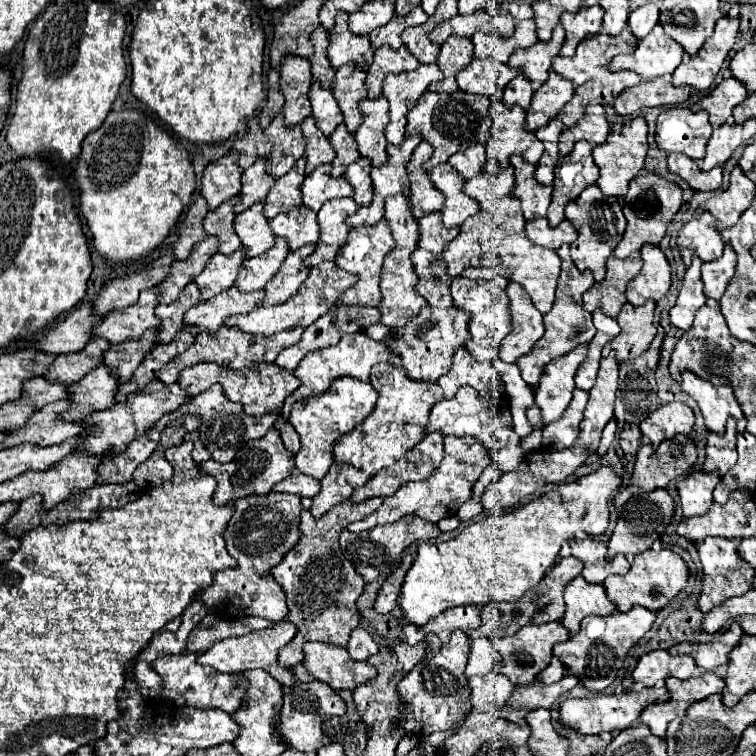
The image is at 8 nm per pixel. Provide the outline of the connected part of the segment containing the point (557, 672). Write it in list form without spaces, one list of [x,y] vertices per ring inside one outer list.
[[[553,657],[551,659],[551,663],[549,663],[549,667],[543,671],[543,673],[539,673],[537,675],[537,679],[533,681],[533,683],[547,683],[547,685],[551,685],[551,683],[555,683],[555,681],[559,681],[561,677],[565,675],[565,669],[563,669],[563,663],[557,659],[557,657]]]

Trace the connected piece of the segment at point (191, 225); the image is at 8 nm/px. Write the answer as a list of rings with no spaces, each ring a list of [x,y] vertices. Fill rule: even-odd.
[[[197,197],[193,205],[189,207],[181,227],[179,227],[179,237],[173,243],[173,257],[175,261],[183,261],[189,257],[189,251],[193,249],[195,243],[205,239],[203,231],[203,217],[207,215],[207,203],[203,197]]]

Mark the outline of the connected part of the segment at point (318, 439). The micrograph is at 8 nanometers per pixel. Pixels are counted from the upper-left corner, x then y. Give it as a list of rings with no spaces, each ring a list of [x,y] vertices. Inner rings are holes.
[[[341,377],[331,383],[327,391],[321,395],[307,397],[299,403],[295,403],[291,411],[291,425],[301,437],[301,449],[295,455],[295,465],[303,475],[309,475],[313,479],[323,479],[333,463],[333,445],[335,441],[351,431],[355,425],[359,425],[375,407],[377,403],[377,393],[371,387],[371,383],[363,383],[351,377]]]

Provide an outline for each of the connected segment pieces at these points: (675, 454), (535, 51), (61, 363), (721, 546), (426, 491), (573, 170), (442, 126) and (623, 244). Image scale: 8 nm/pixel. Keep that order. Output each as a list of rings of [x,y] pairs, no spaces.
[[[691,439],[663,443],[659,447],[641,445],[637,451],[631,483],[645,491],[667,487],[671,481],[685,477],[695,461],[697,449]]]
[[[561,25],[555,27],[553,39],[547,43],[537,41],[529,49],[517,49],[511,59],[507,61],[507,67],[511,69],[521,69],[521,73],[535,85],[543,85],[549,77],[551,61],[559,53],[561,45],[565,41],[565,31]]]
[[[91,339],[81,351],[71,355],[59,355],[55,363],[51,363],[51,371],[47,371],[47,375],[43,377],[51,379],[53,383],[71,385],[87,375],[91,369],[101,365],[101,355],[107,347],[109,343],[105,339]]]
[[[719,537],[697,543],[699,561],[703,565],[703,589],[701,589],[701,597],[697,601],[697,609],[701,613],[707,613],[707,611],[711,611],[713,605],[719,605],[725,599],[743,595],[751,589],[751,579],[753,579],[755,571],[749,567],[749,563],[739,559],[737,545],[739,545],[739,539],[719,539]]]
[[[445,437],[445,455],[441,465],[437,467],[437,471],[427,479],[427,481],[417,481],[417,483],[407,483],[403,485],[393,497],[383,499],[381,507],[371,513],[369,517],[365,517],[363,521],[351,523],[347,529],[349,531],[367,531],[371,527],[377,525],[387,525],[387,523],[395,523],[399,517],[405,515],[417,515],[421,519],[427,519],[431,523],[437,523],[439,519],[445,517],[453,517],[457,513],[457,509],[471,499],[473,493],[473,485],[479,479],[481,471],[489,465],[489,453],[485,451],[485,447],[471,437]]]
[[[579,141],[569,157],[563,159],[561,167],[555,167],[553,181],[553,201],[549,205],[547,221],[551,227],[557,227],[565,215],[563,209],[571,199],[577,199],[583,187],[593,185],[599,179],[599,169],[591,157],[591,143]]]
[[[425,91],[421,95],[419,105],[407,113],[405,133],[421,135],[427,143],[431,143],[433,155],[431,155],[429,163],[425,165],[427,171],[431,171],[435,165],[445,163],[453,153],[461,151],[461,149],[467,149],[475,143],[483,143],[483,145],[487,143],[489,127],[491,127],[489,105],[491,105],[491,101],[487,97],[465,93],[465,91],[455,91],[451,95]]]
[[[643,171],[641,175],[637,175],[629,183],[629,193],[623,203],[623,213],[627,217],[627,231],[625,231],[623,239],[619,241],[619,245],[615,247],[615,257],[619,257],[619,259],[639,257],[639,251],[643,245],[647,245],[647,243],[657,245],[665,237],[665,231],[667,231],[673,215],[679,211],[681,197],[683,197],[683,191],[675,183],[665,181],[649,171],[647,173]]]

